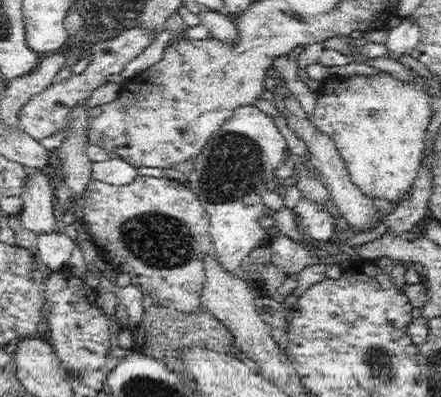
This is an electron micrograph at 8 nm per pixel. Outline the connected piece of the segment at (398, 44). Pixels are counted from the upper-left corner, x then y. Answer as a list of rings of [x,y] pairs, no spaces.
[[[402,17],[400,23],[388,29],[388,38],[386,39],[386,48],[388,49],[388,58],[398,61],[399,57],[412,53],[412,49],[420,42],[420,27],[408,17]]]

